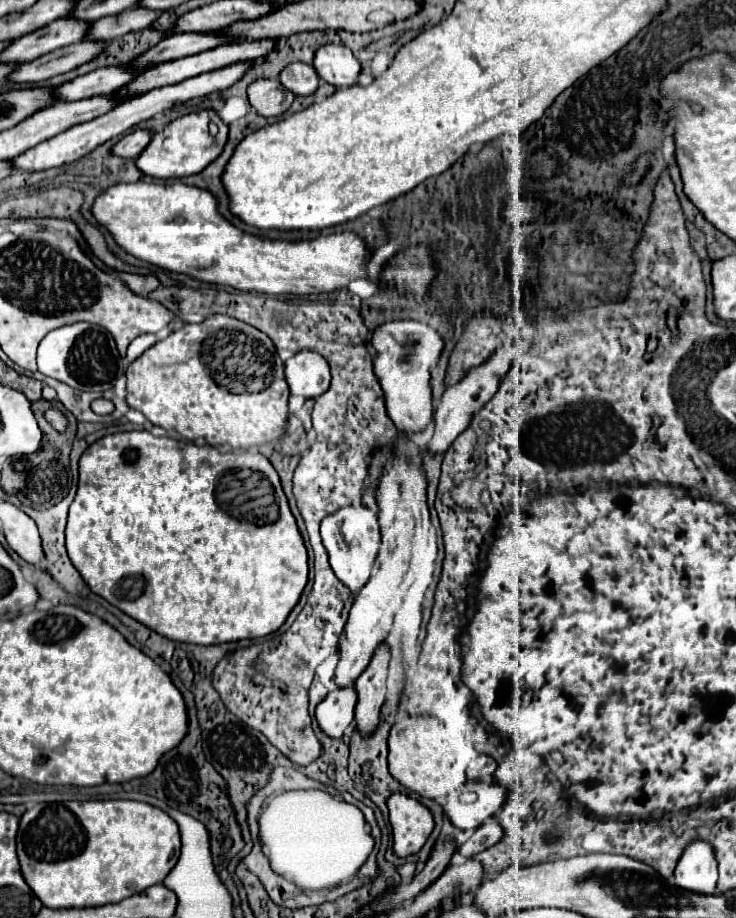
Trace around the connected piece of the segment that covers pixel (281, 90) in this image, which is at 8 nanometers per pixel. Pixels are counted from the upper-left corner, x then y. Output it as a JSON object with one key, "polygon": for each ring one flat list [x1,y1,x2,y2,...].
{"polygon":[[256,80,248,86,248,100,260,116,284,114,296,96,278,80]]}

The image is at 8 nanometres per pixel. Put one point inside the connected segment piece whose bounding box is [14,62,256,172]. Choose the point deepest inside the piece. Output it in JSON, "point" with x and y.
{"point":[69,146]}

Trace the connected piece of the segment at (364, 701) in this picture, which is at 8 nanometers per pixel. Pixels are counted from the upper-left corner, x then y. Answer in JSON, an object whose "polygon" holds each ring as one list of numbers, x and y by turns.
{"polygon":[[384,642,382,646,378,646,378,652,374,652,370,666,358,676,358,682,356,682,356,692,358,692,356,728,364,734,374,732,378,726,378,714,380,714,380,706,382,706,384,694,386,694,388,662,390,662,390,648]]}

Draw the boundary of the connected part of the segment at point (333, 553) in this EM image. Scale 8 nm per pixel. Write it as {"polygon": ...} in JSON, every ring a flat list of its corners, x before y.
{"polygon":[[346,506,342,510,336,510,334,514,326,516,320,524,320,534,322,534,322,542,324,548,328,552,330,558,330,566,336,574,336,578,352,590,352,594,358,594,358,590,368,582,370,572,372,572,372,558,364,556,364,532,366,530,374,530,374,546,380,548,380,532,378,532,378,522,376,526,364,526,364,522,376,522,376,516,372,514,368,520,364,520,364,506]]}

